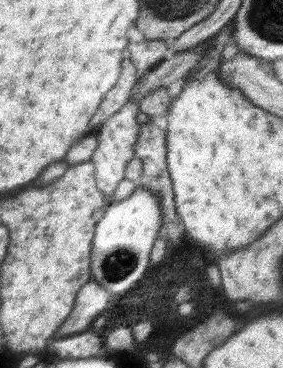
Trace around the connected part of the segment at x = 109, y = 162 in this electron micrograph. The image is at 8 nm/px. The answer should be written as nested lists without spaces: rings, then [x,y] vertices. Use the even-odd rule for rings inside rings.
[[[128,100],[116,114],[107,118],[98,128],[94,135],[97,136],[98,144],[92,153],[90,162],[94,165],[94,177],[96,188],[109,197],[116,192],[118,183],[125,179],[126,165],[134,159],[134,147],[139,135],[139,126],[136,121],[136,113],[139,111],[140,100]]]

